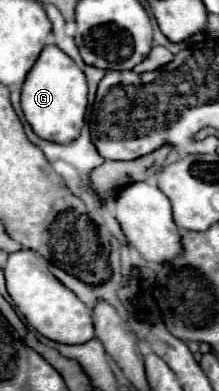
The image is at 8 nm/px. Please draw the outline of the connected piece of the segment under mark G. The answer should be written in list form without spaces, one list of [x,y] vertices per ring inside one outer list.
[[[44,46],[36,64],[22,84],[22,110],[34,132],[50,142],[68,144],[78,138],[88,106],[88,86],[84,72],[58,46]]]

